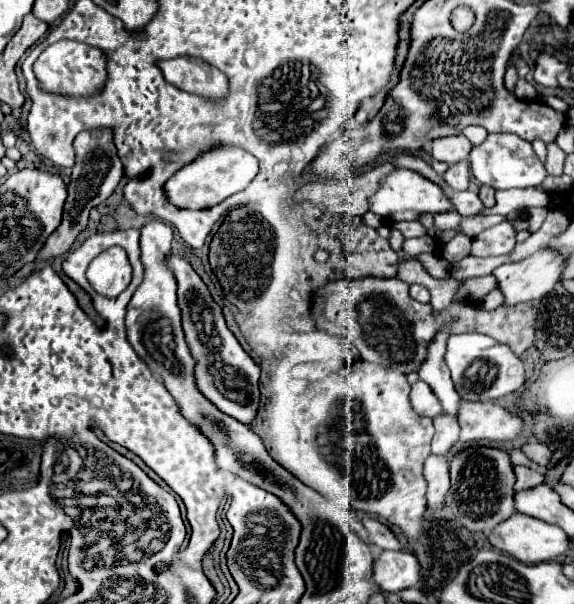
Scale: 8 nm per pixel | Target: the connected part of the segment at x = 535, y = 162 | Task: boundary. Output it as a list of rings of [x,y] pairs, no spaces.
[[[489,133],[481,145],[473,147],[469,161],[471,161],[471,171],[473,171],[475,179],[493,189],[539,187],[541,181],[545,181],[545,177],[547,177],[547,171],[545,171],[541,159],[535,155],[531,143],[523,141],[521,137],[515,137],[511,133]]]

